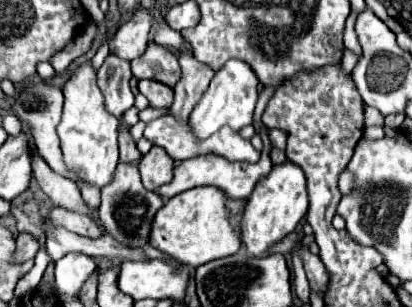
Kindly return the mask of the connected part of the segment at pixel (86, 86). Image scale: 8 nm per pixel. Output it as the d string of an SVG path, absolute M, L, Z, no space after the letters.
M91 61L77 67L69 75L67 83L63 85L63 95L65 95L65 107L57 133L61 139L65 165L73 169L83 181L103 187L107 185L107 181L111 181L115 165L119 161L119 149L117 149L119 119L105 109L105 97L97 87L97 73Z

